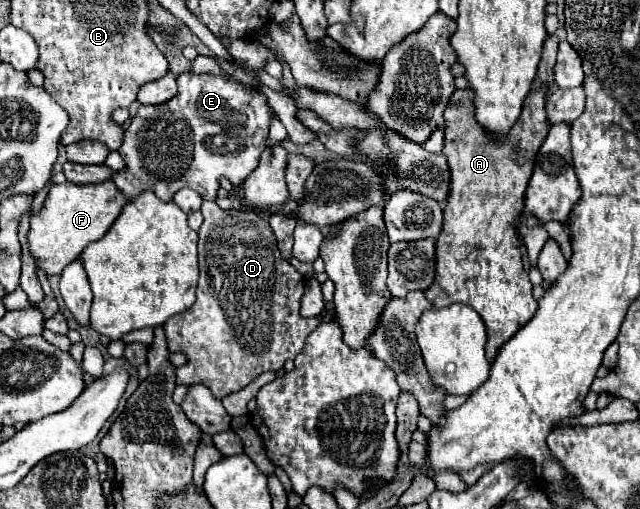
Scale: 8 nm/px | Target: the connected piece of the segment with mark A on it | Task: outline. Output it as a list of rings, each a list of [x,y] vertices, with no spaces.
[[[548,86],[532,88],[524,100],[520,118],[502,138],[488,134],[476,122],[472,88],[456,90],[444,112],[446,142],[442,152],[450,164],[452,186],[444,204],[444,226],[436,242],[436,280],[426,290],[426,296],[436,308],[460,302],[482,316],[488,330],[488,362],[494,362],[500,346],[538,310],[528,268],[524,268],[526,248],[518,240],[516,226],[522,222],[524,192],[532,176],[536,152],[550,130],[546,116],[548,94]]]

